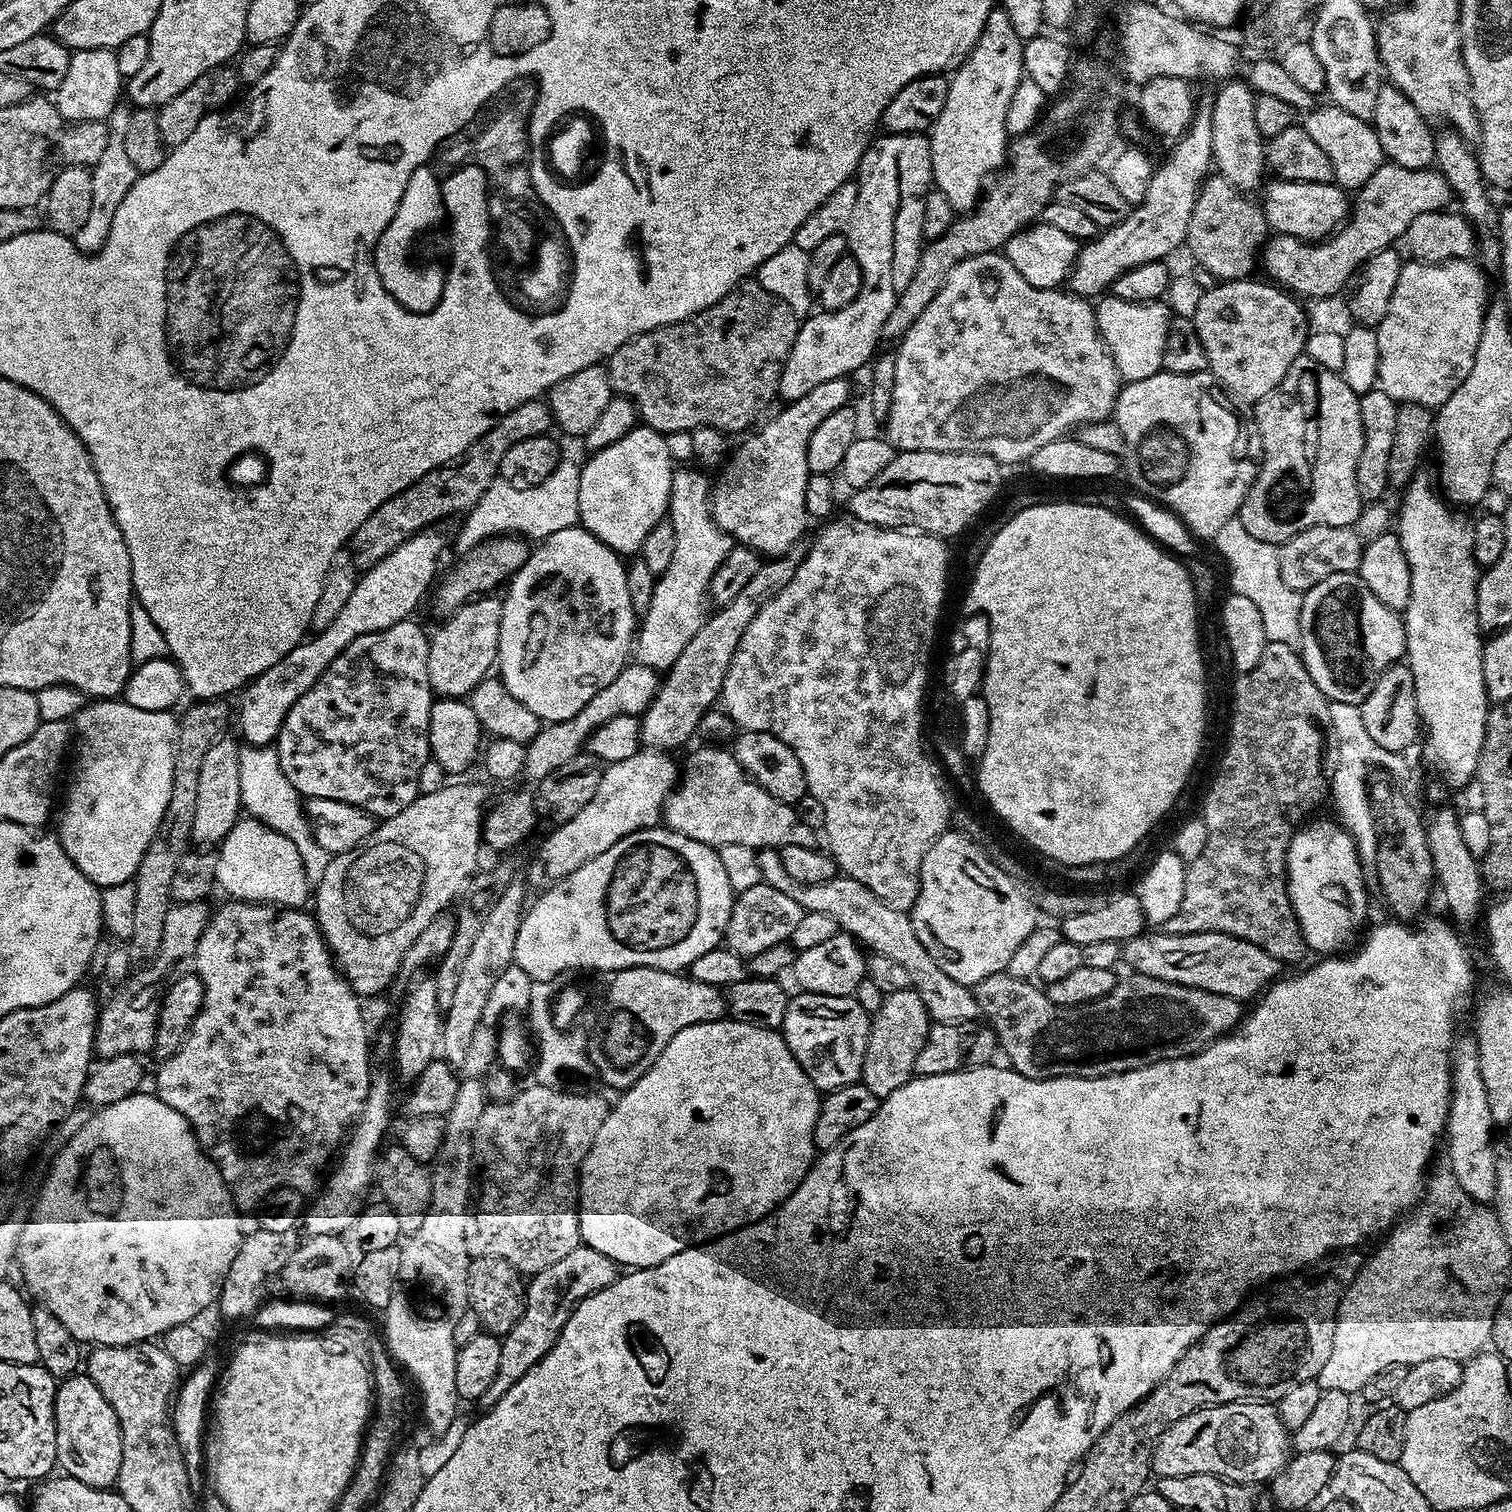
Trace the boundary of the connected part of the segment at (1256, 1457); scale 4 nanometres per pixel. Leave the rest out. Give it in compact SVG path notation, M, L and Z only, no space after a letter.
M1245 1402L1242 1404L1216 1404L1212 1408L1199 1408L1196 1412L1191 1412L1189 1416L1182 1417L1178 1422L1171 1424L1166 1431L1158 1438L1158 1442L1152 1451L1151 1471L1157 1477L1161 1476L1177 1476L1178 1474L1214 1474L1220 1476L1224 1480L1233 1480L1239 1484L1251 1484L1260 1486L1260 1483L1271 1481L1272 1477L1277 1476L1284 1469L1284 1465L1290 1459L1290 1451L1288 1452L1288 1439L1290 1433L1285 1428L1280 1415L1276 1413L1275 1407L1268 1402Z

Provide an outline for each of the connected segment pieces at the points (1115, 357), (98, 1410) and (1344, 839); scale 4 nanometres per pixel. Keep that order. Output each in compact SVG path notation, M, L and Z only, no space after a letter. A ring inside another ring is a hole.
M1111 294L1095 301L1096 329L1108 351L1112 353L1112 361L1120 372L1121 381L1150 378L1162 369L1162 349L1166 346L1166 334L1170 311L1167 303L1152 300L1148 304L1122 302L1122 298Z
M86 1374L68 1376L56 1386L54 1402L54 1418L56 1419L56 1462L59 1471L66 1476L78 1478L78 1482L86 1482L86 1486L95 1488L112 1488L118 1478L118 1470L122 1470L122 1430L118 1414L114 1414L114 1406L102 1398L102 1390L94 1386L94 1382Z
M1316 820L1305 828L1297 827L1284 857L1288 902L1300 924L1305 945L1311 951L1313 948L1320 952L1316 954L1347 953L1357 943L1368 912L1369 889L1364 883L1352 836L1332 820Z

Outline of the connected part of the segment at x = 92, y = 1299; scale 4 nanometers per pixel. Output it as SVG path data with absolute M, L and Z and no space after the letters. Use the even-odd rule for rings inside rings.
M137 1094L135 1096L127 1096L122 1098L122 1102L114 1102L110 1106L93 1111L86 1122L84 1127L76 1134L75 1139L69 1141L60 1152L60 1157L56 1160L56 1165L52 1168L52 1177L44 1184L44 1189L40 1192L40 1201L36 1204L36 1212L40 1216L36 1216L33 1220L30 1218L24 1220L24 1229L20 1235L20 1241L18 1242L18 1250L16 1251L18 1257L18 1272L24 1275L24 1280L28 1283L27 1291L31 1293L33 1297L37 1296L39 1303L43 1307L49 1308L54 1315L58 1318L62 1318L62 1326L66 1326L66 1330L70 1330L70 1334L74 1334L74 1338L79 1340L81 1345L84 1346L126 1346L127 1344L142 1344L145 1342L155 1341L157 1338L163 1337L166 1330L170 1330L174 1326L179 1324L193 1323L197 1318L196 1315L199 1312L204 1312L208 1307L217 1303L220 1295L220 1289L224 1287L224 1280L228 1277L228 1271L230 1270L232 1263L234 1262L238 1250L242 1246L245 1234L240 1228L240 1215L233 1199L229 1188L229 1185L224 1179L224 1173L220 1171L215 1160L211 1155L202 1147L199 1140L196 1139L196 1133L193 1132L191 1124L188 1123L188 1119L182 1114L178 1114L178 1110L174 1110L170 1106L166 1106L166 1102L162 1102L160 1097L155 1094Z

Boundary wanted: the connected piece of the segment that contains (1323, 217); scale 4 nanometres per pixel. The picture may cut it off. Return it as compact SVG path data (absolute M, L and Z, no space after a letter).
M1269 179L1263 185L1262 207L1269 229L1282 236L1296 236L1299 240L1319 242L1332 235L1344 223L1349 211L1350 200L1345 189L1335 182L1290 182Z

